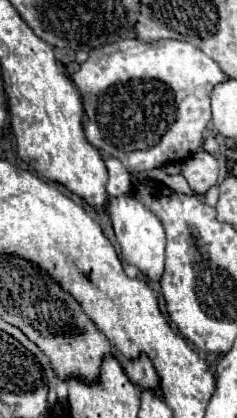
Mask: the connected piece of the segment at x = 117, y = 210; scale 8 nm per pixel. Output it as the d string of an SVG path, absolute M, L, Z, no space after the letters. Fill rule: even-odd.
M122 194L122 196L110 198L106 202L106 210L112 220L116 240L120 244L124 260L132 266L138 266L146 278L158 280L164 272L164 246L166 246L166 234L164 234L164 228L162 228L162 222L158 220L158 216L154 216L154 212L150 212L132 194Z

